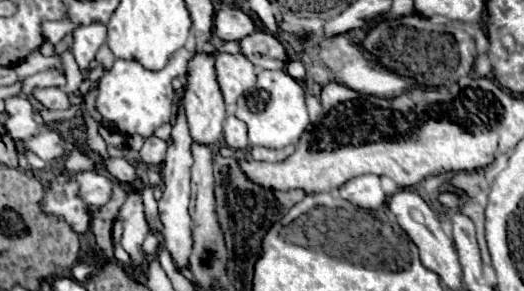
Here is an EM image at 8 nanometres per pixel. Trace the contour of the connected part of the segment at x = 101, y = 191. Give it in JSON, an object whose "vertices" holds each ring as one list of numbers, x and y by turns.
{"vertices":[[81,173,81,197,89,201,89,205,103,207,111,199,113,181,103,173]]}

